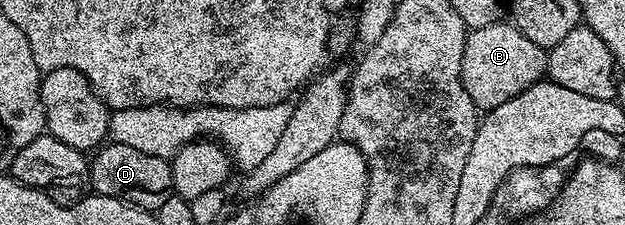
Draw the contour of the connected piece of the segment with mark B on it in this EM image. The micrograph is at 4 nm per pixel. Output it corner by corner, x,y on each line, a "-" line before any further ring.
498,22
491,26
472,29
465,37
461,59
461,81
478,110
503,106
523,90
537,84
546,75
549,57
546,49
535,46
511,22

